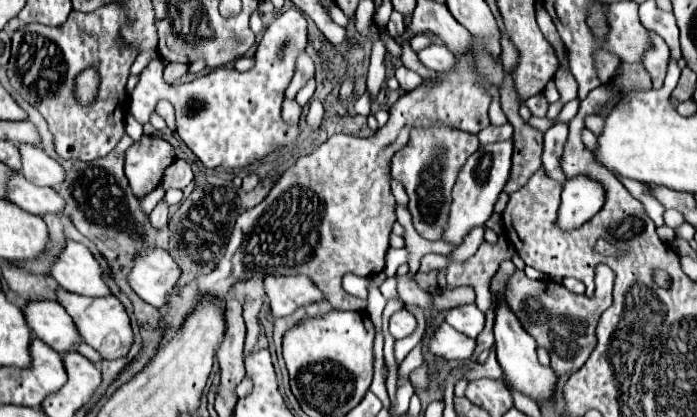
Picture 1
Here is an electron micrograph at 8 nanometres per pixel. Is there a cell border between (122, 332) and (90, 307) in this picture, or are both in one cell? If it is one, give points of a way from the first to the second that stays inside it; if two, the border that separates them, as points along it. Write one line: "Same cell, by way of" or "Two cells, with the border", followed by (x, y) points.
Same cell, by way of (105, 323)

